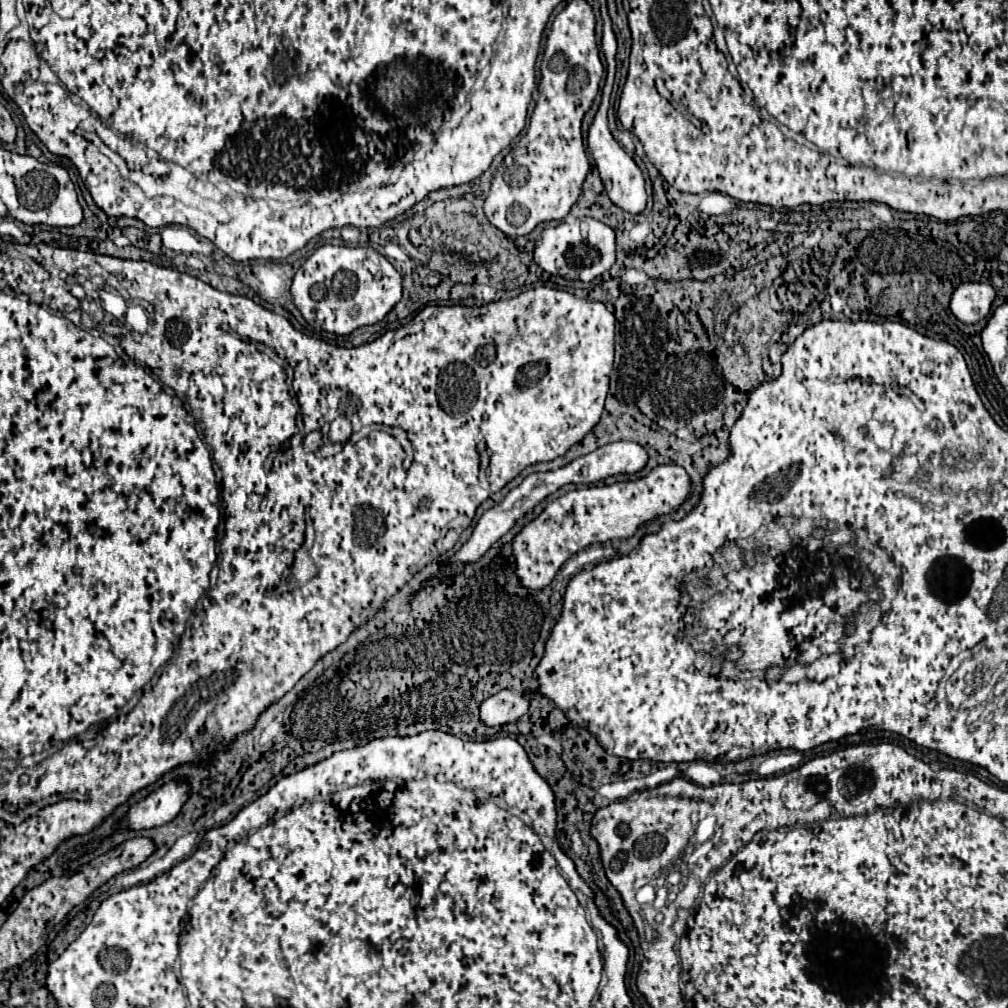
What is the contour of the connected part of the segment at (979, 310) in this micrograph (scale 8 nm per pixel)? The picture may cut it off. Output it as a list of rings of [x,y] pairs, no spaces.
[[[963,282],[955,288],[949,306],[957,320],[961,320],[963,324],[975,324],[989,314],[993,298],[995,290],[991,284]]]

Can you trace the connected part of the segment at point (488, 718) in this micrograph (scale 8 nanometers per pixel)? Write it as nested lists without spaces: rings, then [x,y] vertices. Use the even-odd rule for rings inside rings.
[[[501,690],[495,696],[487,698],[479,710],[481,720],[487,726],[503,726],[509,722],[517,722],[529,710],[529,700],[521,692]]]

